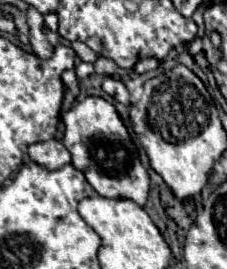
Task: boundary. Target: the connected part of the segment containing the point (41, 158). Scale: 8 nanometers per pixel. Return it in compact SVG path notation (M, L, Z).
M54 139L30 145L28 155L34 163L38 163L40 167L46 167L48 171L56 171L70 163L70 153L60 141L54 141Z

